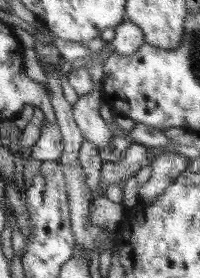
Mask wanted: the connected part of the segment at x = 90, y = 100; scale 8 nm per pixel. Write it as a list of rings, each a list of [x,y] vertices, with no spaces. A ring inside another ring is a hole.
[[[95,85],[90,93],[80,95],[72,106],[72,114],[82,136],[93,143],[97,151],[111,145],[113,134],[99,113],[102,91]]]

